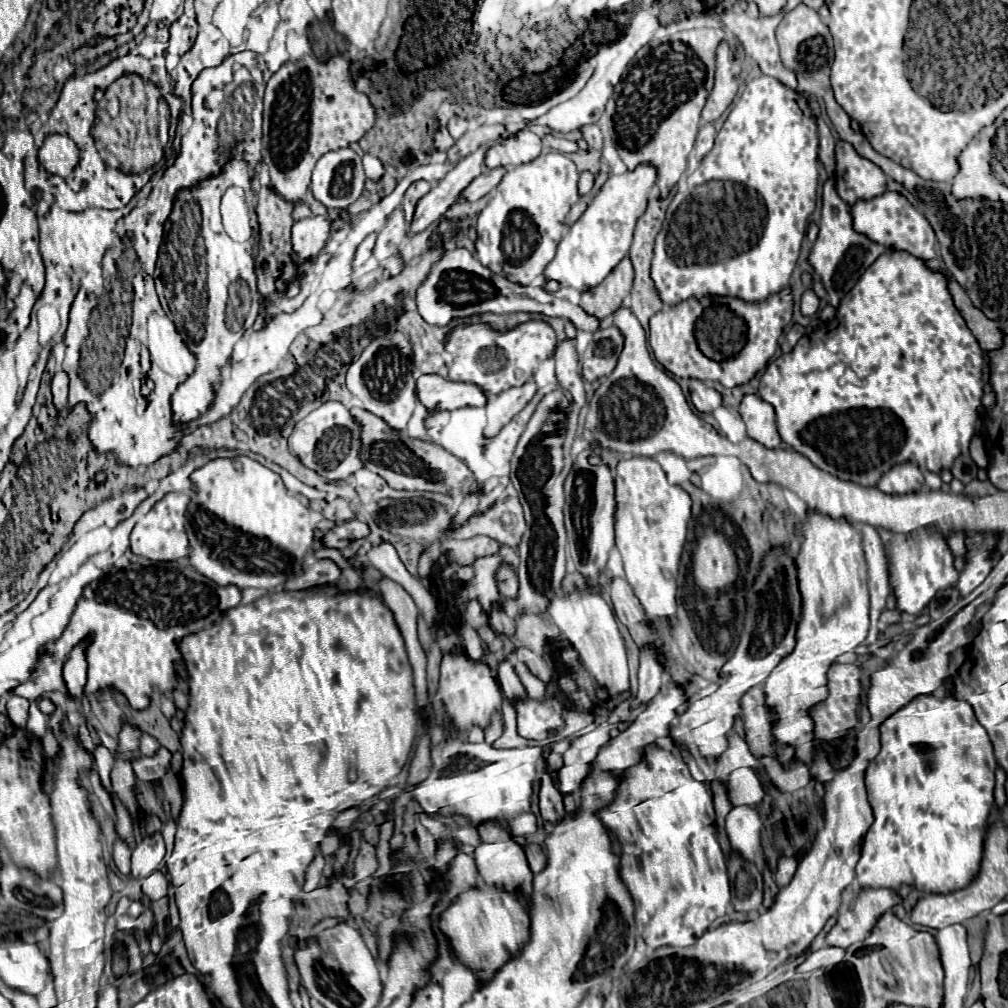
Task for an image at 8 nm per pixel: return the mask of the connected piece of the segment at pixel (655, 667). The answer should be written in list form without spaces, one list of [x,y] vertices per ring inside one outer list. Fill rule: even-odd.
[[[643,648],[641,668],[639,668],[639,692],[631,700],[631,710],[651,702],[663,684],[663,666],[657,662],[653,648]]]

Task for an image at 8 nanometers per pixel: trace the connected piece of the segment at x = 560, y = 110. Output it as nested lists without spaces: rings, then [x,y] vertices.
[[[633,8],[631,10],[631,22],[629,22],[629,28],[625,30],[625,34],[615,40],[615,42],[609,42],[609,44],[603,44],[597,52],[597,68],[593,72],[593,76],[589,78],[589,82],[585,84],[585,88],[571,100],[555,106],[553,110],[549,110],[545,116],[537,118],[535,124],[545,124],[549,128],[553,128],[555,132],[573,132],[573,130],[579,130],[579,126],[583,124],[591,124],[595,122],[595,112],[601,112],[613,92],[613,86],[621,80],[621,74],[625,72],[627,64],[633,60],[633,56],[637,54],[639,48],[643,48],[655,34],[655,30],[659,28],[659,20],[657,16],[649,10],[649,8]]]

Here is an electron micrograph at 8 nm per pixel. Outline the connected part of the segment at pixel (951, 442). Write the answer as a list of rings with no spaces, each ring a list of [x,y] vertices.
[[[889,250],[883,256],[879,256],[867,268],[867,272],[859,278],[855,288],[851,288],[851,292],[841,300],[834,319],[825,323],[823,327],[821,324],[815,329],[814,342],[809,342],[809,334],[805,334],[789,354],[781,354],[777,360],[773,360],[767,366],[765,374],[761,376],[759,396],[763,400],[767,400],[769,404],[773,404],[781,440],[785,444],[789,444],[795,452],[807,456],[817,468],[821,468],[841,480],[849,480],[849,482],[855,482],[861,486],[875,486],[889,468],[893,468],[895,464],[903,464],[903,462],[915,462],[919,468],[931,470],[931,472],[941,472],[943,468],[951,468],[953,460],[959,454],[965,454],[969,450],[971,436],[975,434],[975,424],[979,418],[977,408],[981,404],[983,386],[985,386],[985,382],[983,382],[985,354],[979,348],[979,342],[975,340],[971,330],[967,328],[963,316],[955,308],[947,284],[949,284],[947,274],[931,272],[931,268],[927,268],[927,264],[923,264],[923,260],[919,260],[917,256],[911,256],[909,252]]]

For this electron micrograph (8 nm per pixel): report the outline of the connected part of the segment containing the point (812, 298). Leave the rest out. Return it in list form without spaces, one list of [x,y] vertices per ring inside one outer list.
[[[807,290],[803,294],[803,298],[801,298],[801,312],[803,312],[803,316],[813,316],[817,312],[817,308],[819,308],[819,298],[815,296],[813,290]]]

